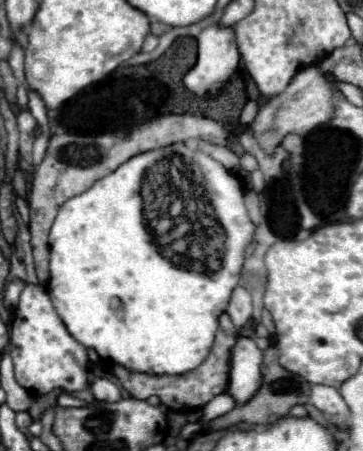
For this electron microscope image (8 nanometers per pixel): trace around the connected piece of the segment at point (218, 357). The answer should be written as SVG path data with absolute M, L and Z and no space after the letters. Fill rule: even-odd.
M223 313L219 317L219 331L215 335L215 343L213 343L213 349L209 353L209 357L195 369L195 371L189 371L189 373L183 373L183 375L147 375L147 373L133 373L129 369L125 369L123 365L113 365L113 373L115 377L119 379L119 383L137 399L147 399L149 395L157 395L161 399L163 405L167 405L169 409L173 411L185 411L185 409L201 409L203 405L207 405L211 401L209 395L213 393L223 393L227 389L227 373L229 373L229 351L231 351L231 345L235 345L237 341L237 329L233 327L231 319L227 313ZM219 375L219 381L221 385L217 385L219 389L215 391L215 377Z

